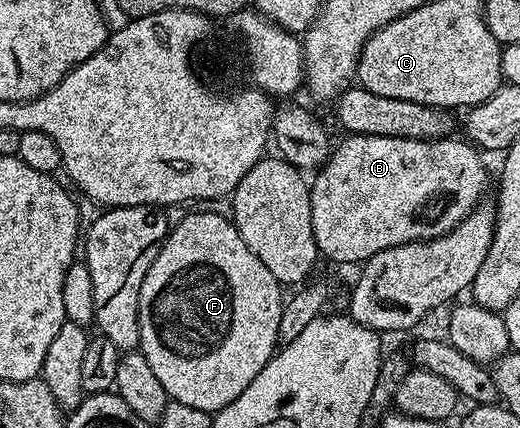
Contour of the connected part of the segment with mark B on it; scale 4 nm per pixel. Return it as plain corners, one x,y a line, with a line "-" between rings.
351,135
347,140
330,152
330,158
314,176
311,188
311,232
315,238
315,244
319,247
320,256
324,260
332,259
335,263
356,263
362,265
369,257
381,253
385,249
400,247
406,243
422,243
428,239
439,239
442,235
448,235
458,223
464,223
470,217
472,211
480,206
483,195
483,185
487,179
487,173
483,169
483,163
478,159
476,148
470,142
458,143
455,137
445,139
402,139
401,137
385,137
384,135

